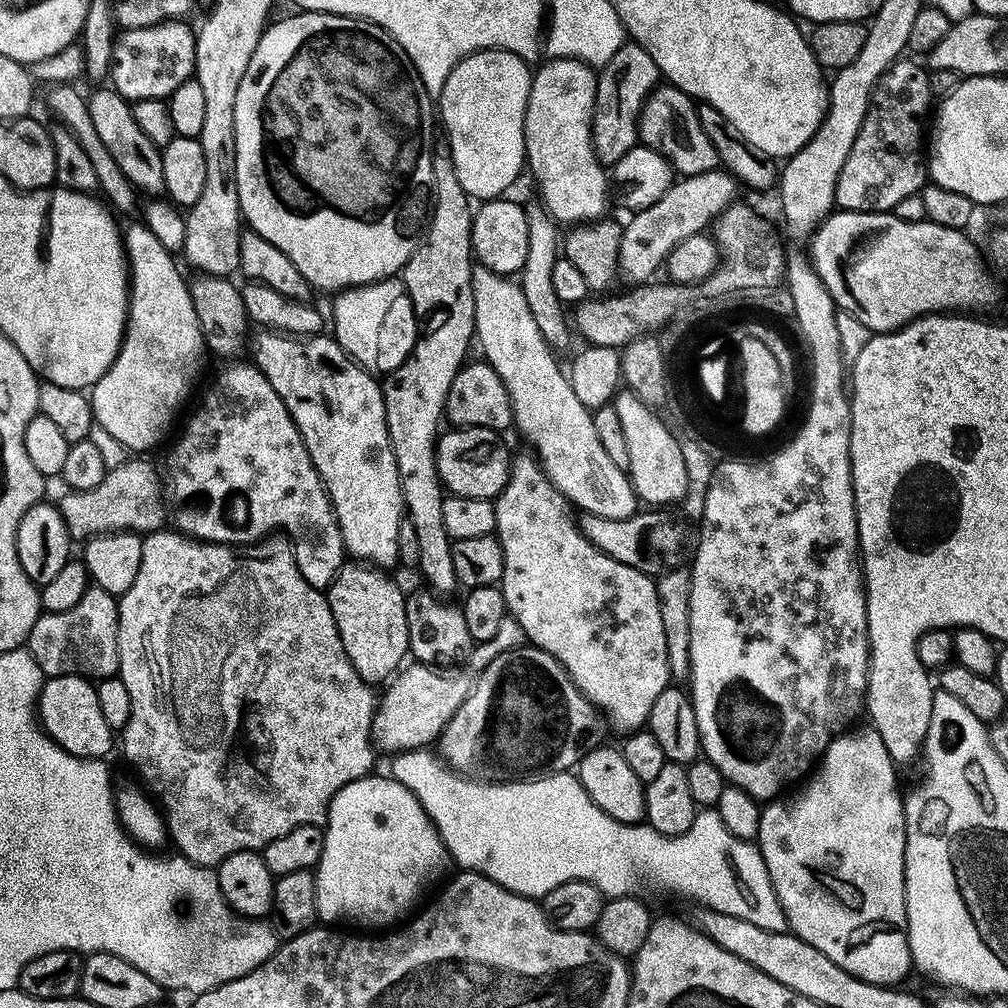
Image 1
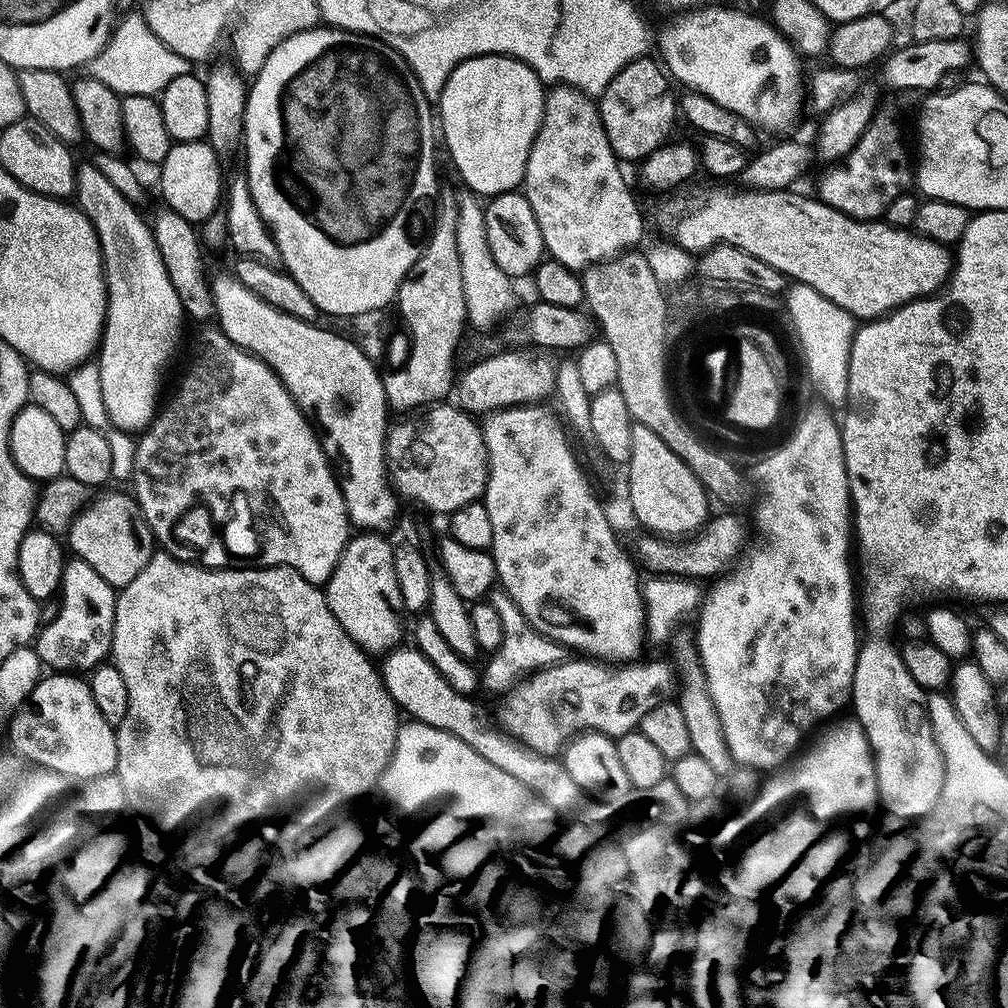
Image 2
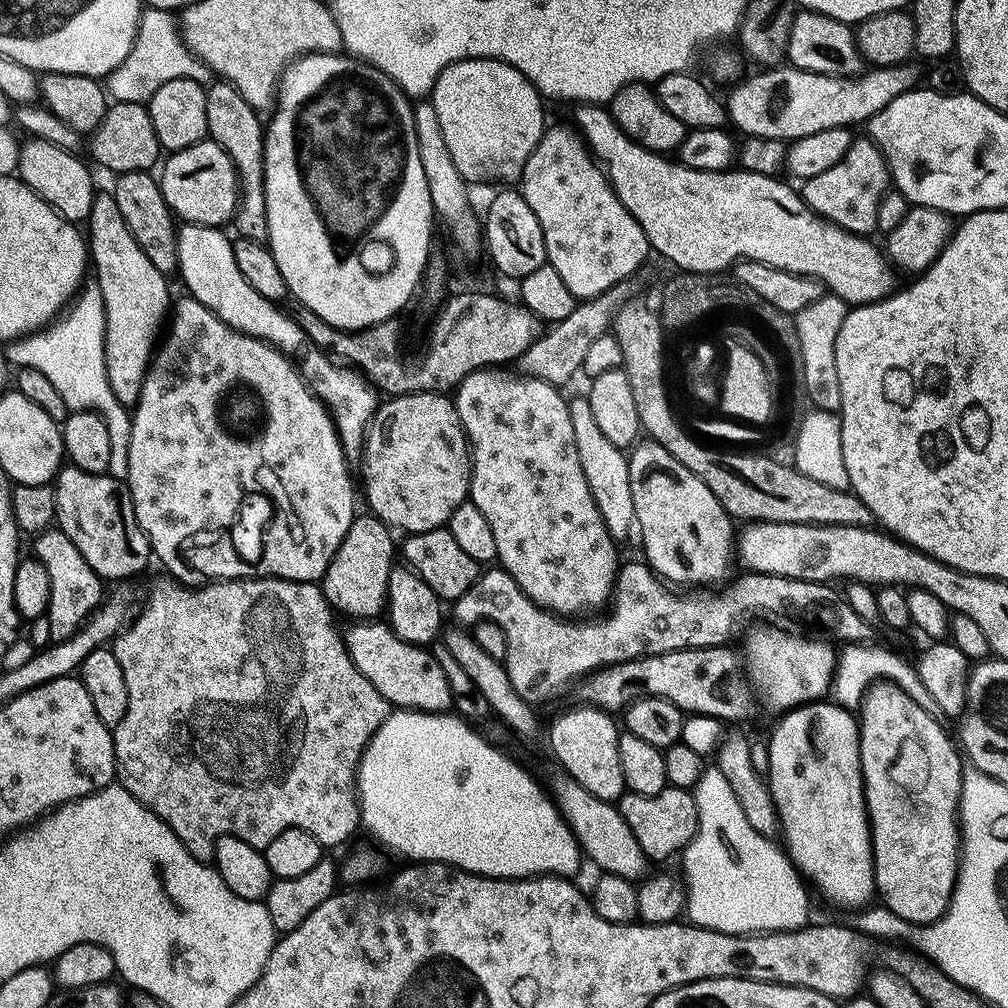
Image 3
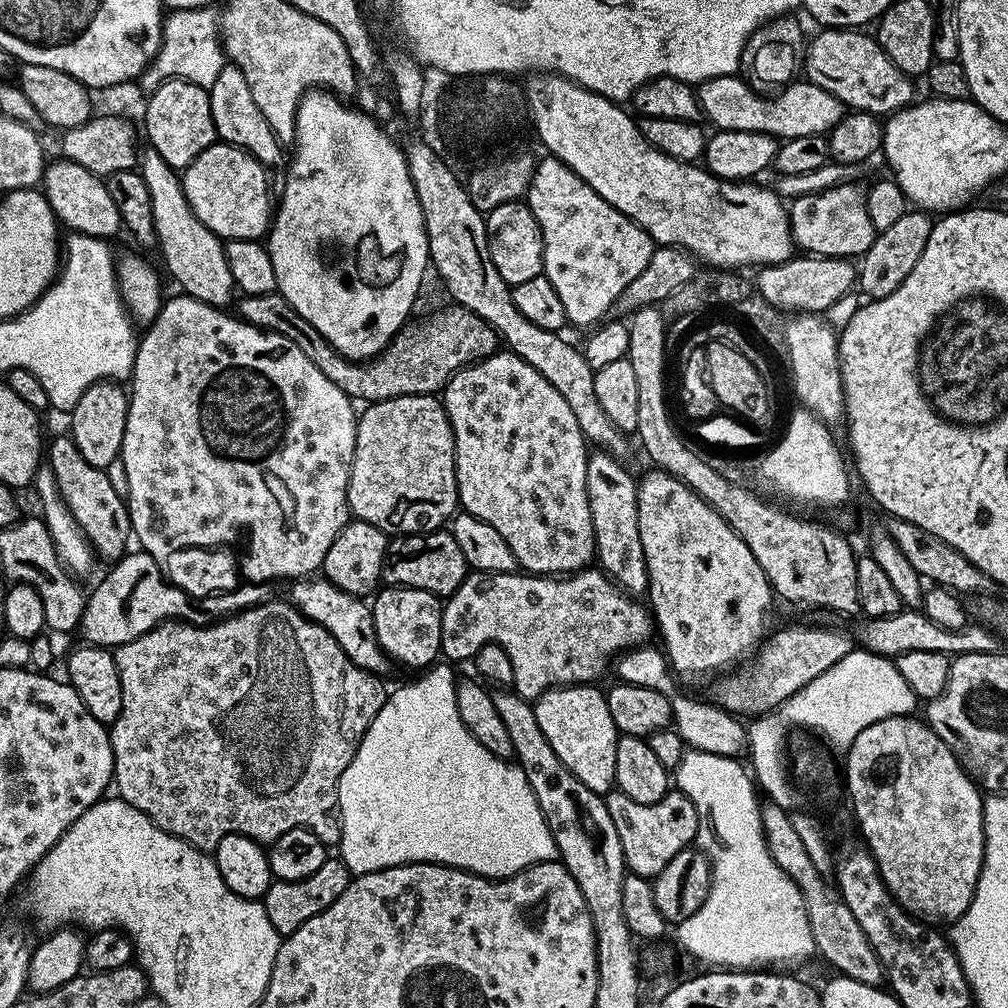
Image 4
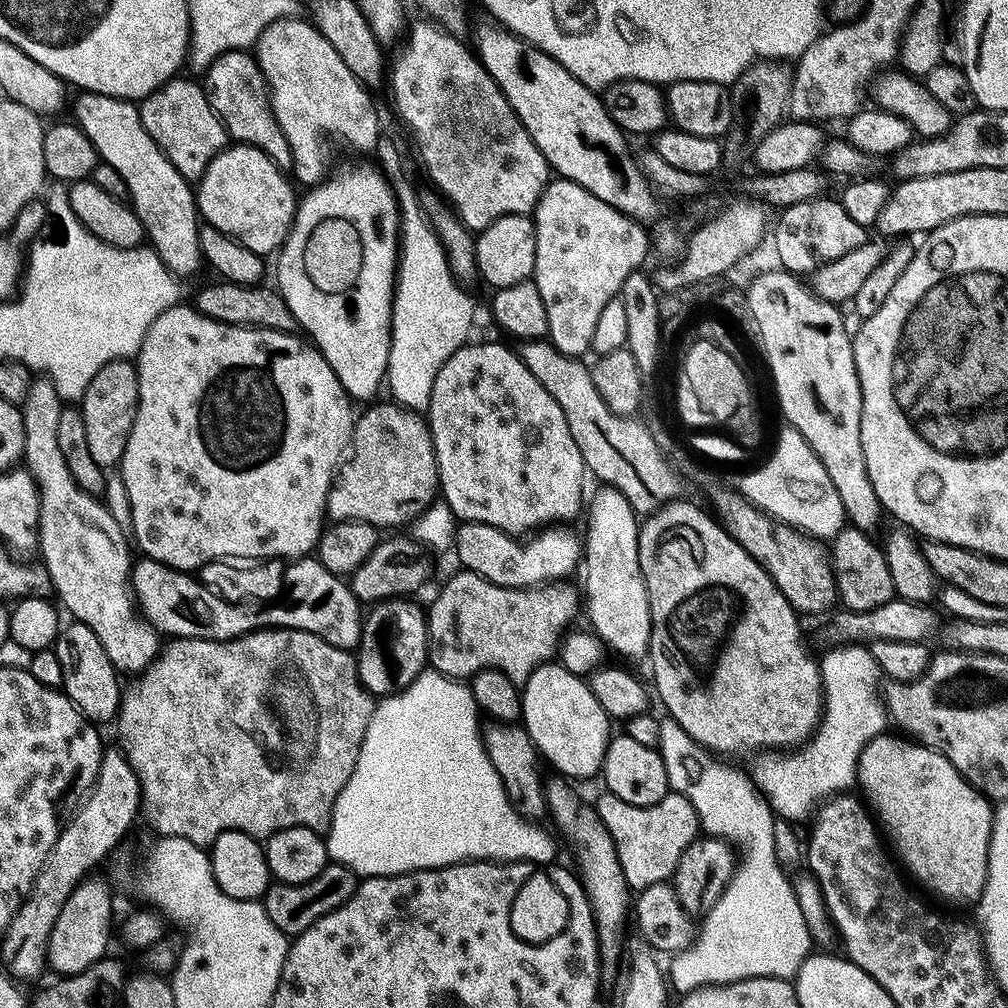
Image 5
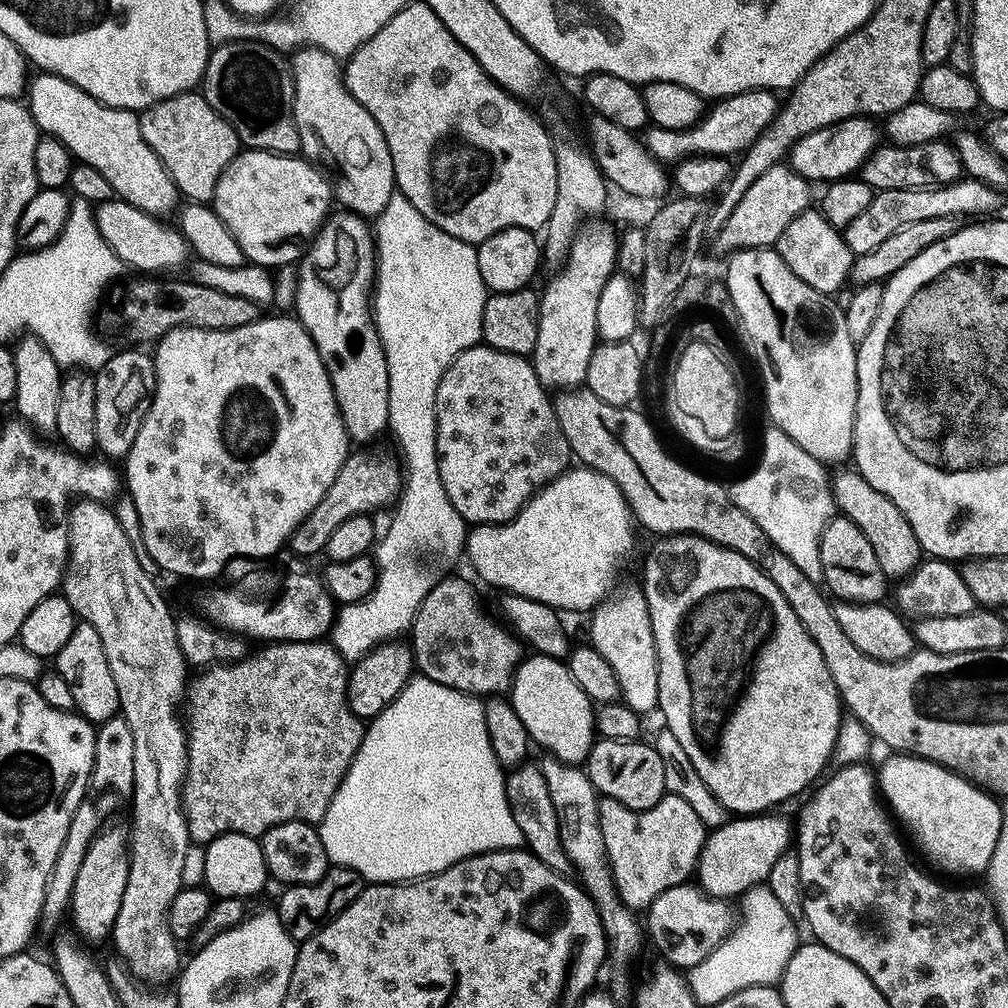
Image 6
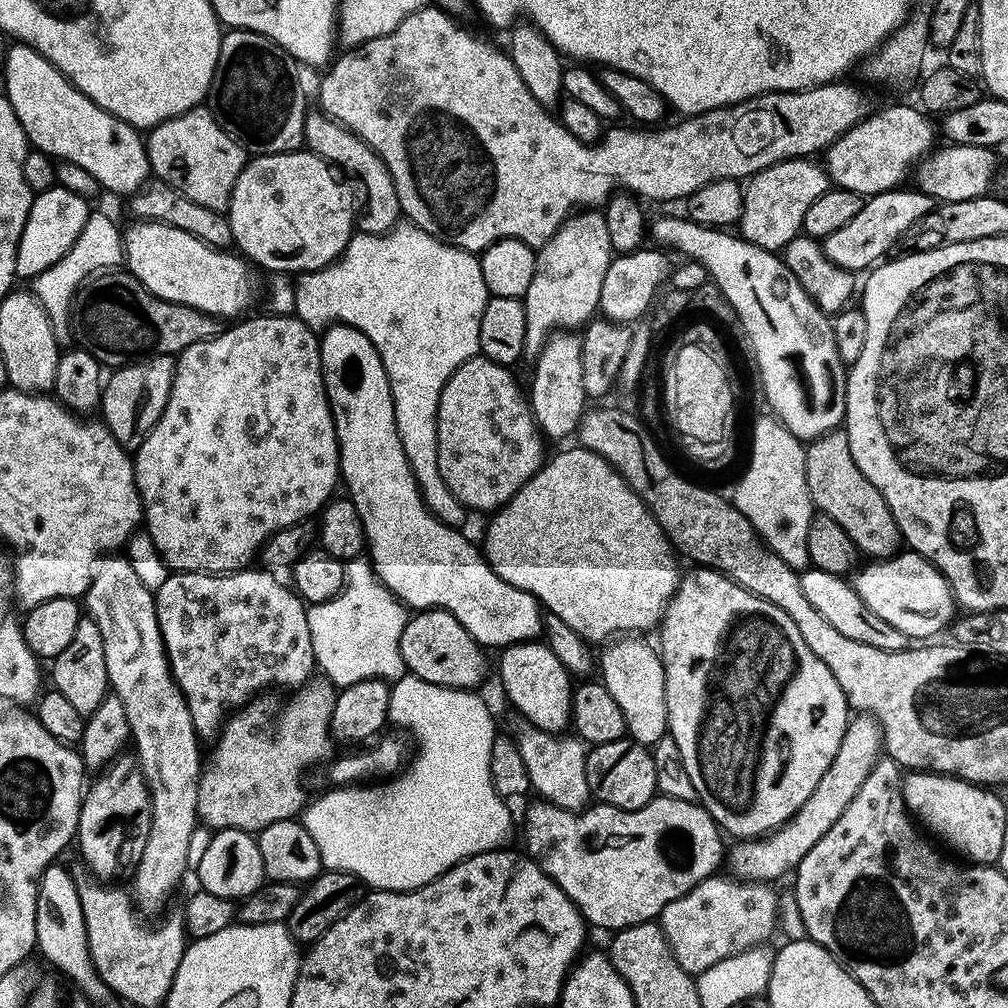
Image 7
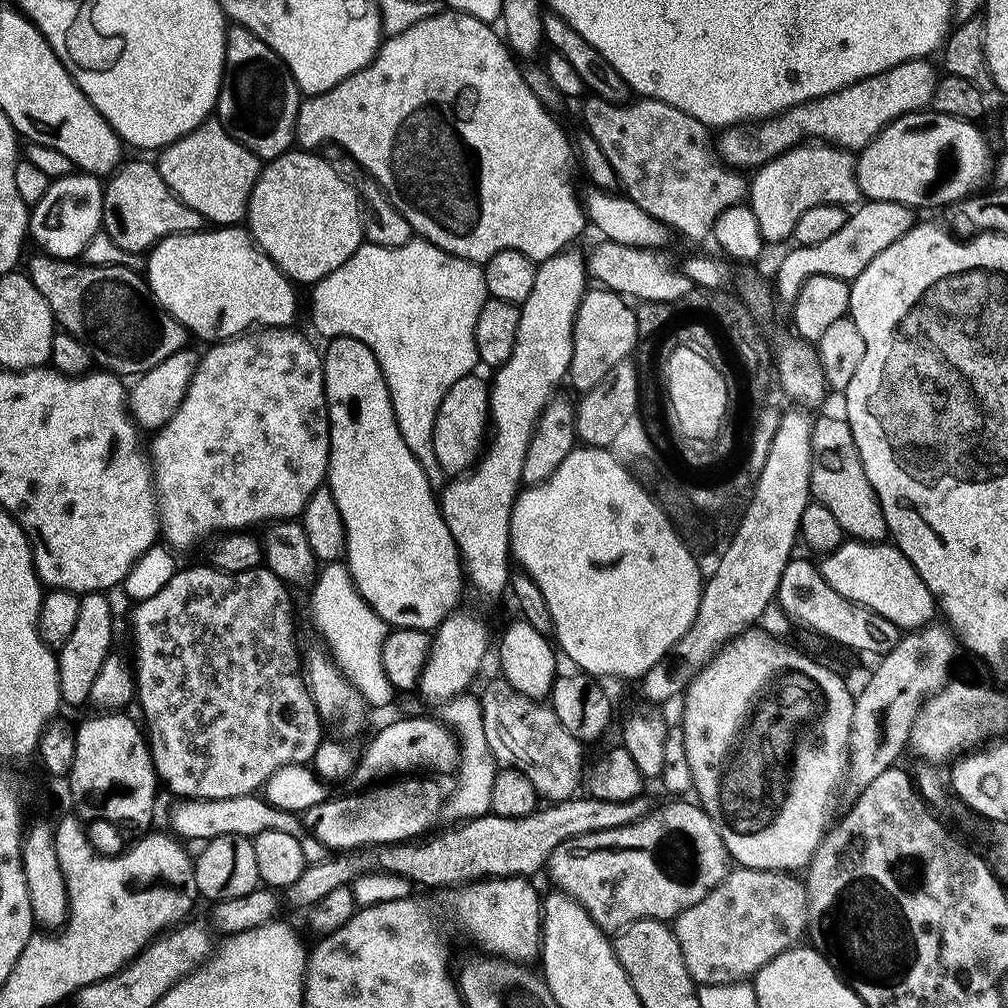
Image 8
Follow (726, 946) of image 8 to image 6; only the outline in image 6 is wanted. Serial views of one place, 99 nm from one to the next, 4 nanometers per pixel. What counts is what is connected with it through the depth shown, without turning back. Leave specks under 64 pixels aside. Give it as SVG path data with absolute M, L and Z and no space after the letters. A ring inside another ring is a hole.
M689 882L670 886L670 890L662 890L654 898L646 910L646 936L671 967L687 970L702 963L732 933L737 920L729 901L707 896L699 886Z

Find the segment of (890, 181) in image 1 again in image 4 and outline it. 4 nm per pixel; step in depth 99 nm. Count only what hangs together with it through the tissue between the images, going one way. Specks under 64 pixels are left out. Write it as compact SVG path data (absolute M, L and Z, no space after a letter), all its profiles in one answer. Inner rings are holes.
M859 183L839 184L817 192L815 196L798 196L788 208L792 238L801 253L815 257L863 257L874 242L877 230L866 210L865 189ZM856 256L856 257L854 257Z

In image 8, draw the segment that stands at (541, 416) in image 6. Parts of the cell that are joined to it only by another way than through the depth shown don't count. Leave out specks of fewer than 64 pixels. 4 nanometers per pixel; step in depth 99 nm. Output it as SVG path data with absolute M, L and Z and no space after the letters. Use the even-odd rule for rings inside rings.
M476 374L463 376L461 380L454 382L454 386L450 386L446 398L442 398L432 427L434 454L438 458L440 467L448 474L464 474L473 467L474 461L481 455L482 445L485 443L486 433L490 428L488 410L490 388L478 377L479 375Z

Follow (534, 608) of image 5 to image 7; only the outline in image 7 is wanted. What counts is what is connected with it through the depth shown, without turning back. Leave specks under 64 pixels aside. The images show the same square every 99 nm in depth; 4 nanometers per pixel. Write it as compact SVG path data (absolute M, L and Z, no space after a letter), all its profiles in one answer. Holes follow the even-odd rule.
M444 608L417 611L409 619L406 630L402 630L400 653L405 669L411 675L443 688L479 689L488 668L484 652L485 649L470 635L466 626L462 626L462 622Z

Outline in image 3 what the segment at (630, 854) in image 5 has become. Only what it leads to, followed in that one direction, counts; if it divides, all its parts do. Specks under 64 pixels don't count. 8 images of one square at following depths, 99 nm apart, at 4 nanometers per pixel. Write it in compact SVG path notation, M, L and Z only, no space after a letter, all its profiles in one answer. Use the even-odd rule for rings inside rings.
M664 788L653 796L625 791L618 801L620 813L626 818L630 830L638 838L645 857L660 860L671 852L679 853L684 845L696 835L698 816L695 795L687 788Z

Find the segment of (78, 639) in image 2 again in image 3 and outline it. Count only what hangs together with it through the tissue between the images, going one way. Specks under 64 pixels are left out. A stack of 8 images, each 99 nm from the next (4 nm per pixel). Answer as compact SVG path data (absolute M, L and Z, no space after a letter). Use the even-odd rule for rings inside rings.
M59 527L47 528L45 532L35 537L36 552L35 559L46 566L46 574L50 574L50 602L48 603L47 617L50 624L52 640L68 640L75 634L80 625L99 609L105 599L105 585L100 576L90 570L86 558L78 554L78 546L66 538L66 534L60 531Z

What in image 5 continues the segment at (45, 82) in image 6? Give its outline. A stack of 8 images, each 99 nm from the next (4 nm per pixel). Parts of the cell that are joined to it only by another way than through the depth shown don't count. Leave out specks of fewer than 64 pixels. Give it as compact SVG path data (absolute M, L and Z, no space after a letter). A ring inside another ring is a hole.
M88 94L75 119L81 131L96 148L99 159L118 172L130 197L130 207L142 222L147 243L178 278L192 276L202 268L200 255L201 221L198 219L193 185L162 154L142 126L139 107L115 96Z

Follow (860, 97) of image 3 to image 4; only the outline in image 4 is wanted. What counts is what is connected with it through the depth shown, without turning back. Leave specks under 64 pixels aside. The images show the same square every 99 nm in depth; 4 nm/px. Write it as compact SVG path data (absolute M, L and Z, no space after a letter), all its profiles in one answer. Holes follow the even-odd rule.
M739 75L719 76L703 81L699 85L700 110L703 119L709 120L713 129L725 132L726 130L746 130L747 132L767 132L770 136L789 140L790 138L802 138L806 134L824 134L832 129L836 123L846 114L846 108L834 94L827 92L817 84L801 78L795 82L785 84L775 93L773 100L767 100L767 95L761 94L753 88L747 80Z

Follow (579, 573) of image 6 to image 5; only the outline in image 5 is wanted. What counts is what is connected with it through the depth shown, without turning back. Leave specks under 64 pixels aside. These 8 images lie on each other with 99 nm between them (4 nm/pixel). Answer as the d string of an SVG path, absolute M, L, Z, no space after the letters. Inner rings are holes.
M463 521L457 527L452 548L463 569L478 573L496 585L504 585L507 588L537 587L569 577L566 575L581 561L581 541L564 527L566 526L547 527L537 535L539 538L522 545L517 537L509 536L500 528L486 523Z

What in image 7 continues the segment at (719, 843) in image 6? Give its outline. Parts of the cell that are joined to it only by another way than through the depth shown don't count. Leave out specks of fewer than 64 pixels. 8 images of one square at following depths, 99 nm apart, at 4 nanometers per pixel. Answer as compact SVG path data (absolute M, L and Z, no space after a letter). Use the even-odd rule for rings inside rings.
M860 714L849 723L848 728L842 734L842 746L838 746L838 754L834 754L834 762L822 774L814 794L806 800L799 811L795 813L781 828L775 832L769 832L754 840L740 840L731 845L726 856L726 864L732 867L731 875L743 878L749 882L776 882L784 875L795 873L797 866L810 854L814 842L842 818L842 810L850 806L850 802L866 782L870 770L882 759L882 733L879 724L867 714Z

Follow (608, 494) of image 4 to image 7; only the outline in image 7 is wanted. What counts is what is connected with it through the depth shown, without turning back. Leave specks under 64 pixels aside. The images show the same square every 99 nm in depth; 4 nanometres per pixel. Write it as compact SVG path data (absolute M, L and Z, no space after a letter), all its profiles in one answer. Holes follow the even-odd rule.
M616 638L604 649L605 652L598 656L598 676L600 672L599 679L604 688L610 690L610 698L614 698L622 709L627 735L637 744L656 745L668 732L664 663L660 660L659 651L653 645L651 648L644 638Z

